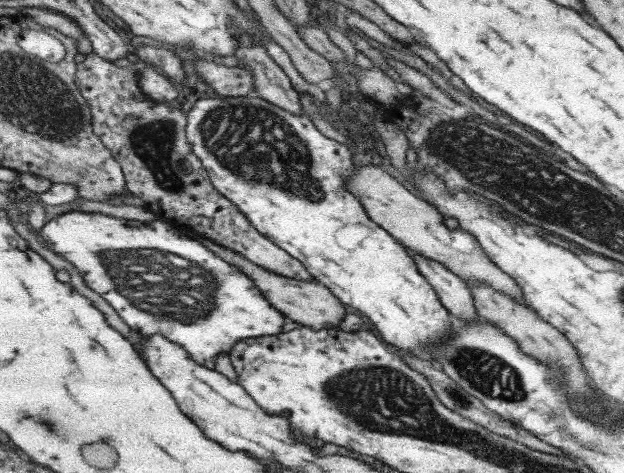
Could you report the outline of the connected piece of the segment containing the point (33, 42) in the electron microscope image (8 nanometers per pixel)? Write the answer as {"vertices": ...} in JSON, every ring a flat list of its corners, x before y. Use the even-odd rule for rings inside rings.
{"vertices":[[24,28,18,33,18,40,22,49,46,61,60,63,66,57,66,47,62,41,47,31]]}

